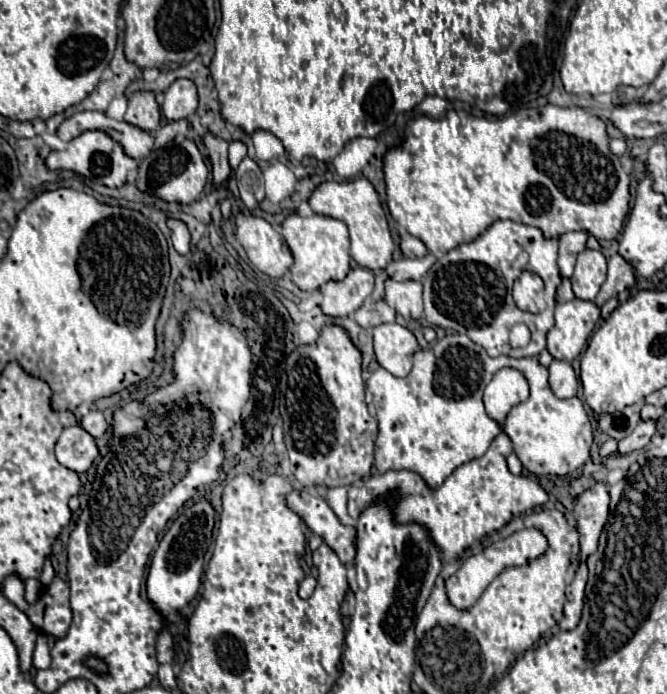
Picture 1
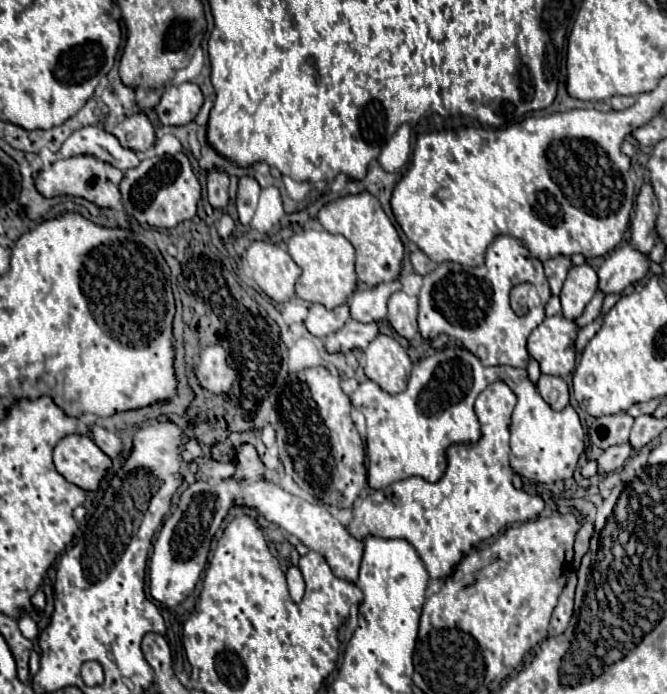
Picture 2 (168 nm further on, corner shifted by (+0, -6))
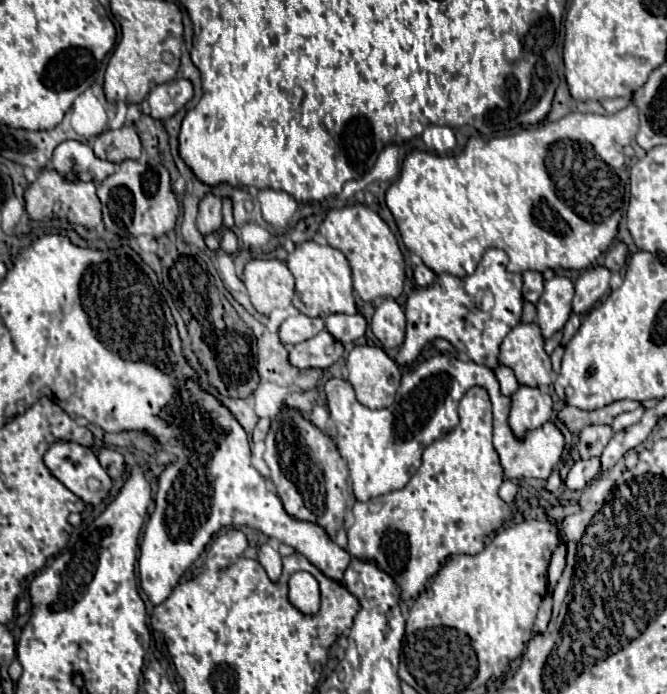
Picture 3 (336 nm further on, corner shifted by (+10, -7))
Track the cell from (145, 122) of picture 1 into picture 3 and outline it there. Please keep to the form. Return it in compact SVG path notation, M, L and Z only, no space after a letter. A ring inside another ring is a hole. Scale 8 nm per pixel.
M122 126L118 130L106 130L100 136L96 136L92 140L92 150L98 158L118 164L128 158L138 160L142 154L142 144L132 128Z

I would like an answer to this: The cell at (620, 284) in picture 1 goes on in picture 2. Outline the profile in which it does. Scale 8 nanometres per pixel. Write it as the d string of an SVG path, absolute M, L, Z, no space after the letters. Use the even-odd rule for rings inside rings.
M598 291L596 295L594 295L594 299L586 305L586 309L584 309L584 313L576 319L576 323L578 323L578 327L584 327L584 325L588 325L588 323L592 323L598 315L600 315L600 311L602 311L602 303L604 303L604 297L606 297L606 293L602 293L602 291Z

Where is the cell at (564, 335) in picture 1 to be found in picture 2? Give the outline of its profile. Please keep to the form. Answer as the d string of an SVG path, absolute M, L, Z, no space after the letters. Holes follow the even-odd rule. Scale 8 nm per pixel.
M564 315L546 317L528 339L530 357L540 363L542 373L566 377L576 367L576 337L578 325Z

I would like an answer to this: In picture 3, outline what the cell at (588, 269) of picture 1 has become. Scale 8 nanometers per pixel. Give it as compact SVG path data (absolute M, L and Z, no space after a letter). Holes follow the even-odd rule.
M554 276L544 282L544 292L536 302L536 324L544 338L550 338L566 324L572 314L572 288L566 276Z

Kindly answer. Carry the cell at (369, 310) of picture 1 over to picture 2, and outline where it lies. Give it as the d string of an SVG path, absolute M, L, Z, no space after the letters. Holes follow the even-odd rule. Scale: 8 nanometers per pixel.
M348 319L346 325L336 331L334 335L326 337L326 349L334 351L348 351L348 349L366 349L368 343L378 335L378 323L360 323L356 319Z

